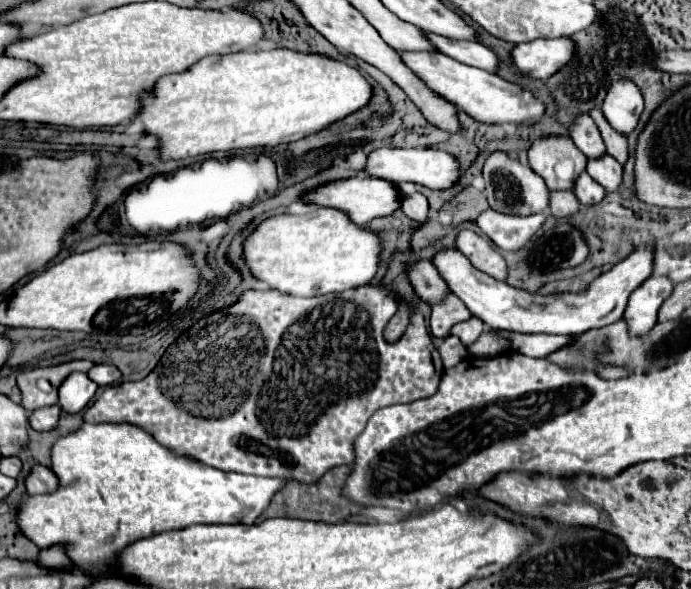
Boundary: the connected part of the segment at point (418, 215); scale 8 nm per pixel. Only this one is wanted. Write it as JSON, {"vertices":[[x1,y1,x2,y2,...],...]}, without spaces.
{"vertices":[[410,192,406,198,402,196,400,198,400,210,408,218,416,220,418,224,424,224,428,220,428,200,420,192]]}

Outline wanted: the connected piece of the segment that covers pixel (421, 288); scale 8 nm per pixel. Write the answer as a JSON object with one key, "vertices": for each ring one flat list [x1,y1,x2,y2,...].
{"vertices":[[430,260,408,262,406,278,412,284,416,296,422,298,428,304,434,304,434,302,442,300,444,292,448,290,446,282,442,280,442,276,438,274,438,270,432,266]]}

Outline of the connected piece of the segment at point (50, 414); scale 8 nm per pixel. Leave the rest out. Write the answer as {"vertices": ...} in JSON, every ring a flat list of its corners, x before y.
{"vertices":[[54,404,54,406,46,406,46,408,34,410,28,416,28,424,30,424,30,428,42,432,42,430,52,430,56,426,58,418,60,418,60,406]]}

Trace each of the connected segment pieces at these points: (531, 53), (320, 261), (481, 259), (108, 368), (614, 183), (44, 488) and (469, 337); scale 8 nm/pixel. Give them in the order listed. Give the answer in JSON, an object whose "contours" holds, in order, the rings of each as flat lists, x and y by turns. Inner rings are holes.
{"contours":[[[540,38,526,44,518,44,510,50,512,64,520,74,536,80,546,80,562,64,574,56,574,42,570,38]],[[312,208,306,214,280,214,260,222,244,240,242,260,256,280,288,296,320,296,368,284,378,270,380,238,358,228,334,208]],[[460,230,456,234,456,246,460,248,462,254,468,256,468,260,472,262,474,268,478,268,480,272,506,282,508,276,508,268,506,268,506,260,490,246,490,242,486,238,482,238,480,234,472,232,472,230]],[[94,364,90,370,88,370,88,376,90,376,90,380,116,380,116,382,120,382,120,378,122,378,122,374,120,374,120,370,116,368,116,366,112,366,112,364]],[[602,154,598,158,588,158,586,172,598,184,602,184,608,192,618,188,618,184,622,182,622,164,618,164,618,160,614,160,610,154]],[[42,464,32,466,24,484,26,484,28,494,46,494,46,492,54,492,54,488,58,488,56,476,50,474,50,468,46,468]],[[472,316,470,320,466,320,466,322,462,322,462,324,456,324,456,326,452,328,452,334,458,336,464,346,470,346,470,344,482,334,482,328,484,328,482,320,478,320,476,316]]]}

